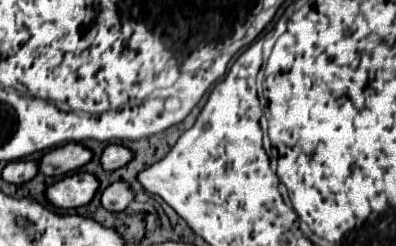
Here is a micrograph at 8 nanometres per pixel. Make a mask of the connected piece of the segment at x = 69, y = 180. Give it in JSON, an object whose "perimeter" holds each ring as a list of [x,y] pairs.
{"perimeter":[[[79,171],[55,181],[47,189],[47,199],[59,209],[75,209],[87,205],[99,189],[99,179],[93,173]]]}

